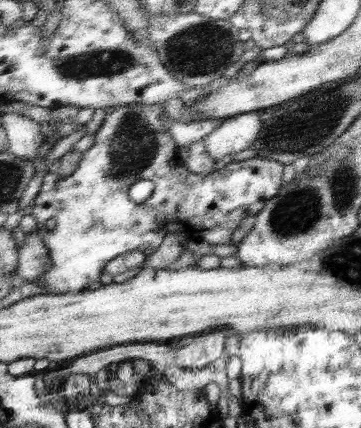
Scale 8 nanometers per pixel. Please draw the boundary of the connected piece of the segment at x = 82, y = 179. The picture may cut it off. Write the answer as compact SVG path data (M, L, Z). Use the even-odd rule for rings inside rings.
M130 103L108 107L94 135L92 147L82 153L78 168L72 175L60 175L57 180L54 169L47 171L38 195L31 203L31 214L37 220L41 240L49 249L50 269L28 283L45 288L45 295L85 291L88 285L99 279L101 269L105 273L107 263L119 255L130 254L131 251L141 251L145 255L154 253L171 234L183 234L189 239L203 236L213 246L231 244L231 235L245 217L259 214L265 202L281 191L285 164L257 156L237 163L233 161L206 175L193 173L184 163L179 163L177 173L177 147L174 136L167 131L166 117L161 104ZM139 179L149 179L155 185L151 196L140 204L131 200L128 194L129 187Z

